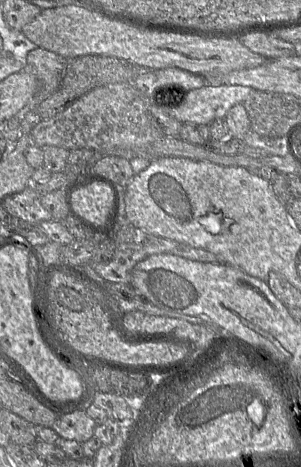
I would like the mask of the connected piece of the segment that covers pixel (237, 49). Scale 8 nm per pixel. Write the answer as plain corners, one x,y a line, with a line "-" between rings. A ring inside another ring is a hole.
69,4
41,9
40,14
25,25
21,32
38,47
65,59
85,55
105,55
124,59
146,69
177,67
199,75
222,75
235,70
257,67
267,58
252,52
238,39
204,39
135,28
108,20
81,5

